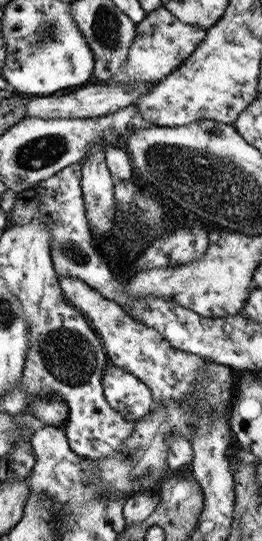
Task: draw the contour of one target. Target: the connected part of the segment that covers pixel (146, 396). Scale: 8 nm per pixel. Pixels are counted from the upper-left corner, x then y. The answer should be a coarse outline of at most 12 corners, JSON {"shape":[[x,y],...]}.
{"shape":[[110,361],[102,386],[124,420],[145,417],[155,404],[142,380]]}

